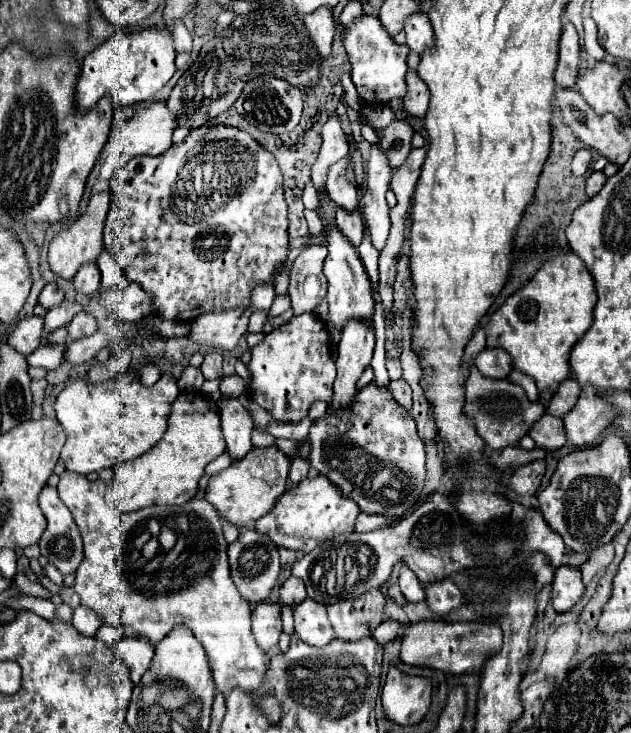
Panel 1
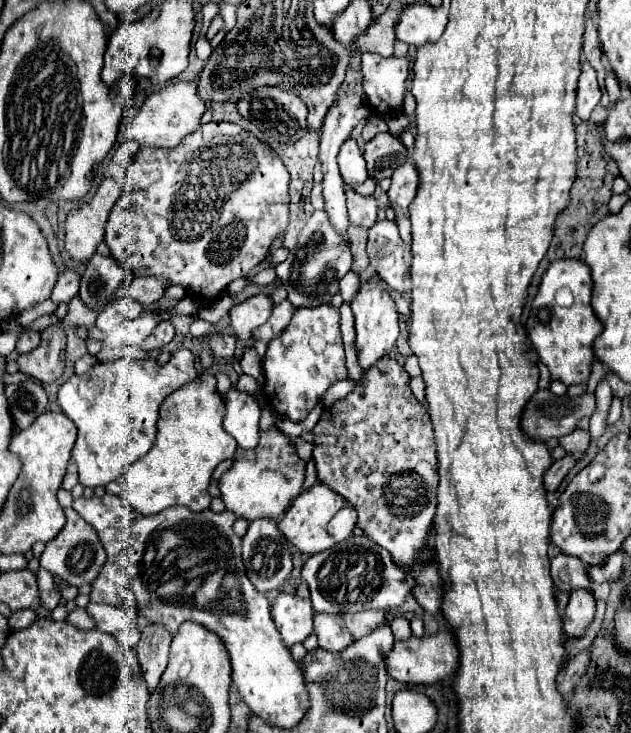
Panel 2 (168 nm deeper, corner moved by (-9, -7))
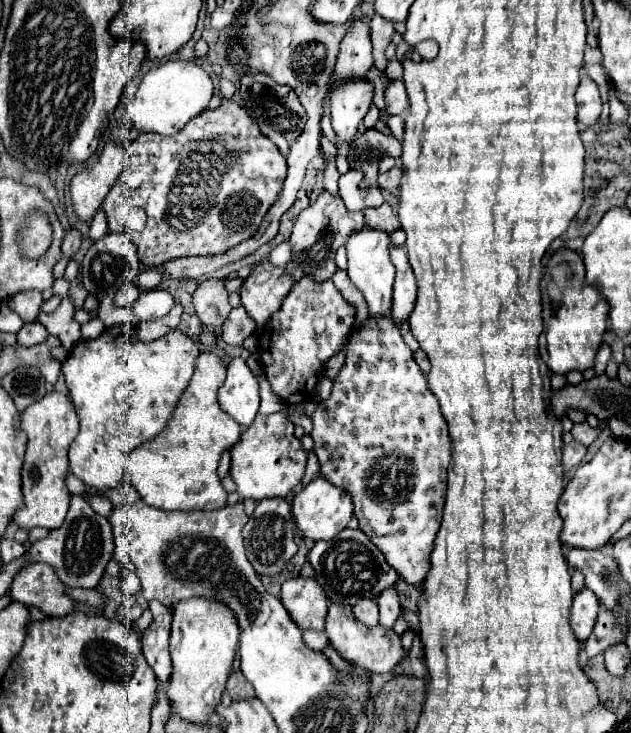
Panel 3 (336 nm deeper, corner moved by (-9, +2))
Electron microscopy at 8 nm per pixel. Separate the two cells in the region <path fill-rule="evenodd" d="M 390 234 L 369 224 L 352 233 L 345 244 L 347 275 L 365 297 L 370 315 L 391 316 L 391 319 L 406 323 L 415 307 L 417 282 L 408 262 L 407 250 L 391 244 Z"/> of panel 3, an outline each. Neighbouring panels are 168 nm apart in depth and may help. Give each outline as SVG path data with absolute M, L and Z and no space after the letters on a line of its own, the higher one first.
M365 224L360 230L352 233L345 244L348 260L347 275L349 280L356 285L357 289L367 301L369 314L372 316L390 316L395 268L390 258L391 233Z
M390 244L389 252L395 268L390 316L400 323L406 323L415 307L417 282L408 262L407 250Z

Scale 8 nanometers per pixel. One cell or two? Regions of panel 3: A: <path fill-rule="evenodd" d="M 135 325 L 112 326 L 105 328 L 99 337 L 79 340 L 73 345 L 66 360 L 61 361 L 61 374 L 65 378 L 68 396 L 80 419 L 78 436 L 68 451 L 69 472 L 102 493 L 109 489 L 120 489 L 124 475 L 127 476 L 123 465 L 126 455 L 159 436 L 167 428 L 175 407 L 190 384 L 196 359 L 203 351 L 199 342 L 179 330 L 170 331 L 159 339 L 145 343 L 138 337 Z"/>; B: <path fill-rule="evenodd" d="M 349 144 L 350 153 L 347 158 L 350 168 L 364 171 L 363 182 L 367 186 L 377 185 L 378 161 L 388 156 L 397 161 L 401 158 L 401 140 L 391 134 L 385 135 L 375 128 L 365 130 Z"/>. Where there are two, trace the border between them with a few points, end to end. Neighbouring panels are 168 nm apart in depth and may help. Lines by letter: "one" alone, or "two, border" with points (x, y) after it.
A: one
B: one

